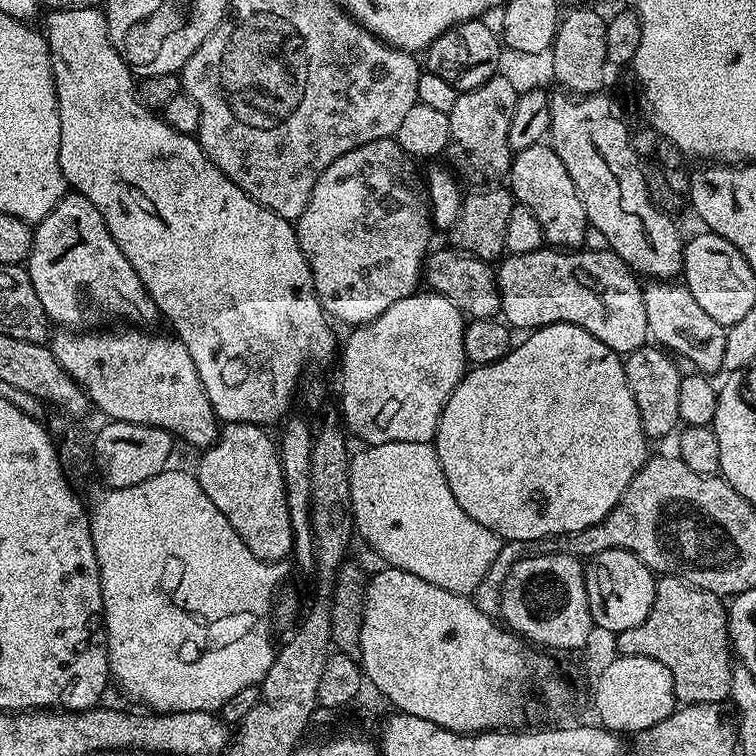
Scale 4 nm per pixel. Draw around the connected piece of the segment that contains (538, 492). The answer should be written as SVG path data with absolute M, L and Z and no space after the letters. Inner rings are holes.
M547 324L545 328L538 328L527 333L524 341L517 343L511 352L493 364L481 364L465 371L458 382L458 386L450 394L444 404L444 409L438 422L438 430L434 447L438 454L438 462L442 466L442 474L446 474L446 482L450 486L450 494L458 498L458 506L474 518L486 530L494 530L501 541L537 540L558 534L570 535L578 530L586 530L614 510L614 506L622 498L622 494L630 486L634 474L642 470L642 466L650 459L650 441L642 430L642 418L638 418L638 402L634 402L634 394L630 394L630 386L626 382L624 361L621 353L610 350L594 334L585 328L573 324Z

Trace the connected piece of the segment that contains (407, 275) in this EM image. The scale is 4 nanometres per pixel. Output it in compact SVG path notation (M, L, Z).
M392 138L387 140L375 140L366 146L352 148L346 154L342 154L342 158L338 158L334 162L330 162L330 166L326 166L322 178L318 178L318 182L310 194L310 202L306 202L306 210L302 210L302 214L294 222L298 246L302 248L302 254L306 258L306 262L312 271L316 296L320 299L320 305L324 307L325 313L327 313L333 321L341 320L342 323L348 324L347 326L369 324L371 320L376 320L382 314L386 314L386 310L390 310L390 306L394 306L394 302L413 295L413 293L421 287L426 257L430 252L428 239L431 238L432 232L434 233L434 225L428 211L426 184L422 179L421 173L420 176L416 173L415 166L417 167L413 157L407 156L405 152L398 147L395 139Z

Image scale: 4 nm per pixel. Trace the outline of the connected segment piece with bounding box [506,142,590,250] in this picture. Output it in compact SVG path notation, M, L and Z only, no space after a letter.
M541 142L515 153L506 180L515 203L526 206L534 218L538 218L538 226L542 226L542 234L549 245L561 250L576 250L583 245L580 243L584 235L590 232L586 210L582 198L578 198L574 178L570 178L566 166L562 166L562 158L558 158L551 143Z

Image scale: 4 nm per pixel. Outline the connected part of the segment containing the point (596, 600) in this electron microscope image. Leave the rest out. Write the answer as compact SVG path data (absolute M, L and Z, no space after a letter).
M621 548L614 550L602 550L602 554L591 557L584 569L584 581L586 582L586 598L590 602L590 614L593 625L609 634L625 632L634 626L638 626L650 614L650 606L654 606L654 590L657 577L652 569L648 568L637 558L633 552L627 552Z

